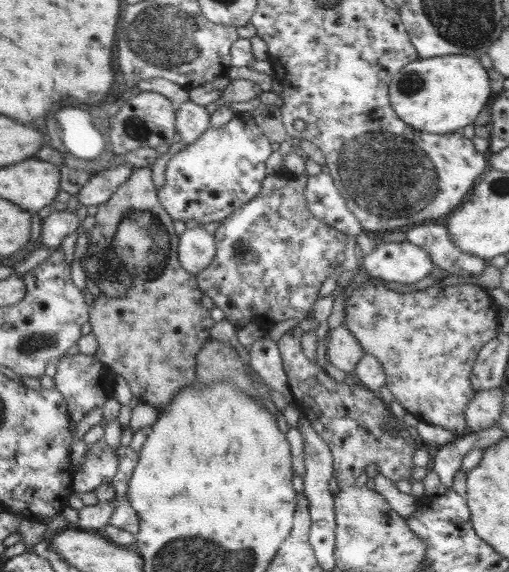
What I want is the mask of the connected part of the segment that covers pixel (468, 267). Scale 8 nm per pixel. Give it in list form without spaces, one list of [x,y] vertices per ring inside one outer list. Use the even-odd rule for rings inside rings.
[[[426,223],[406,230],[406,242],[424,249],[430,261],[449,275],[473,276],[484,271],[485,263],[480,257],[464,253],[450,241],[448,229],[444,225]]]

